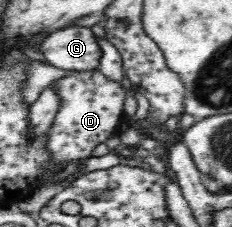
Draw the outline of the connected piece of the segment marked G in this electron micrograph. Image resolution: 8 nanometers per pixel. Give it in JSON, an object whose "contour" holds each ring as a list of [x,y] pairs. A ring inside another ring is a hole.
{"contour":[[[76,25],[51,33],[42,40],[40,51],[49,64],[77,72],[95,72],[104,54],[93,30]]]}

